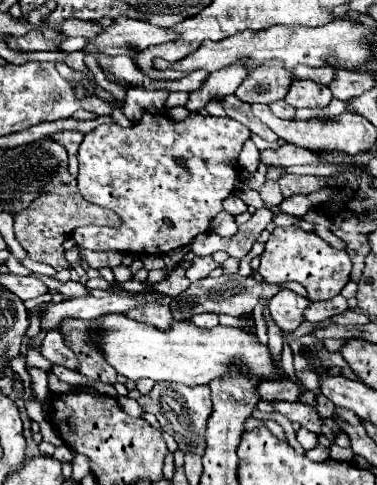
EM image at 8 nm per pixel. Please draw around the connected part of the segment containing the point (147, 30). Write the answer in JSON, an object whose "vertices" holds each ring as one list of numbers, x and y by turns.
{"vertices":[[120,16,114,20,112,26,106,28,106,32,102,32,102,36,98,36,98,40,90,40,84,50,90,54,102,52,108,56,118,56,118,54,134,56,146,46,166,44,178,38,180,34,174,32,172,28,160,28,142,20]]}

